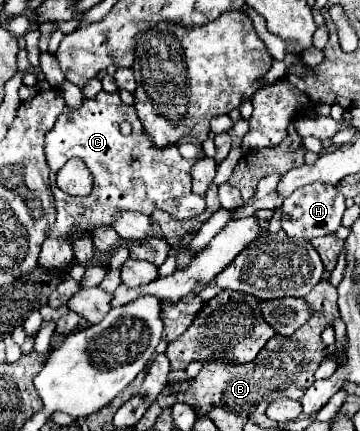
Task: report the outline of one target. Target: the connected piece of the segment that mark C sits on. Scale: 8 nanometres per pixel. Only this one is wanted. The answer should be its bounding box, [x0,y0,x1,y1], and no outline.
[38,91,206,277]

